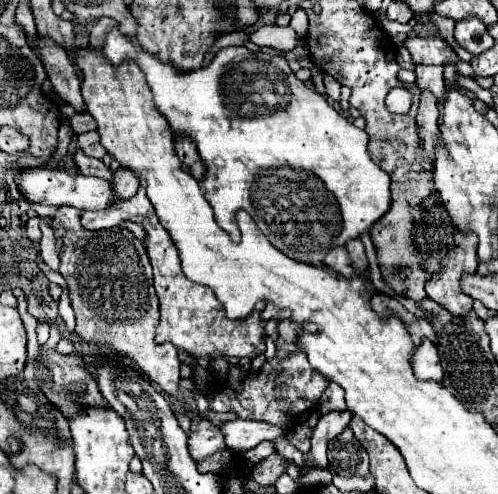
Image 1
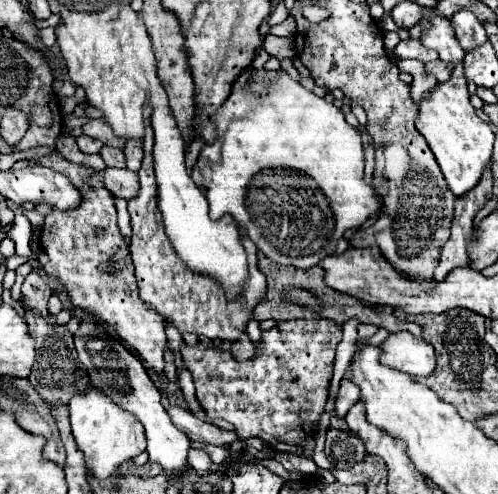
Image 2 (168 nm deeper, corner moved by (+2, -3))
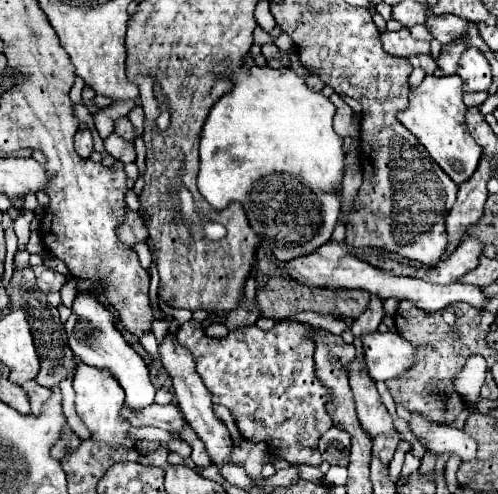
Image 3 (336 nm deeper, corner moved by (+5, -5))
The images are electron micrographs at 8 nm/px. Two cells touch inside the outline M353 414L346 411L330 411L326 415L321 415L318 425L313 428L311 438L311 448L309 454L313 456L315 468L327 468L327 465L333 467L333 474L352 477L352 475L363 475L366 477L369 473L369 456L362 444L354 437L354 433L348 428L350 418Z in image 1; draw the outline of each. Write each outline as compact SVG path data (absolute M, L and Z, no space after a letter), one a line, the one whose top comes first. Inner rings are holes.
M347 408L346 411L330 411L326 415L321 415L318 425L313 428L309 451L309 454L313 456L315 468L327 468L327 465L329 465L327 458L328 442L348 428L352 417L353 414Z
M350 428L344 429L340 435L329 440L327 458L333 467L333 474L352 477L369 473L369 456L362 444L354 437Z

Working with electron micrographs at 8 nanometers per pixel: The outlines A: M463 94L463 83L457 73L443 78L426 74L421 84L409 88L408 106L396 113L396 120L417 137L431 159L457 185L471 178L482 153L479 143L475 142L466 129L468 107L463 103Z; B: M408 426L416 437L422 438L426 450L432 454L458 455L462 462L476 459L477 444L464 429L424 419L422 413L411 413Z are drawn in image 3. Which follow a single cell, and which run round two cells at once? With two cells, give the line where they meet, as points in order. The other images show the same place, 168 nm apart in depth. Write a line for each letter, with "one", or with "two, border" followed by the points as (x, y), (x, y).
A: one
B: one

